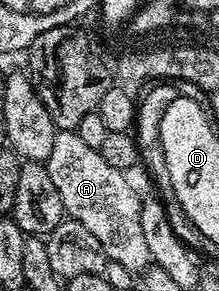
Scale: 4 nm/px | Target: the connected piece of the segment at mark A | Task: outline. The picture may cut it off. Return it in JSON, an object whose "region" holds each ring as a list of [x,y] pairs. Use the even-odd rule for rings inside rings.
{"region":[[[76,131],[55,132],[52,155],[48,155],[44,164],[48,175],[51,176],[53,186],[59,191],[65,216],[69,220],[84,223],[84,227],[88,227],[88,231],[92,231],[92,235],[96,235],[96,239],[100,239],[100,247],[104,247],[107,258],[113,264],[115,261],[122,269],[138,269],[137,271],[145,270],[151,264],[147,242],[140,225],[143,202],[140,198],[138,199],[137,191],[130,186],[130,181],[126,178],[129,176],[123,170],[104,163],[101,152],[88,147],[88,143],[84,143],[84,139],[80,139],[80,135]]]}

